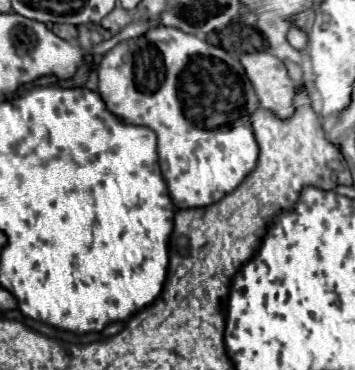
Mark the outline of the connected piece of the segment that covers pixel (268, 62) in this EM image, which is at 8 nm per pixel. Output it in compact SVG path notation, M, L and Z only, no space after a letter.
M270 52L242 54L240 62L258 94L260 106L282 120L290 118L296 112L294 98L298 84L288 76L284 62Z

